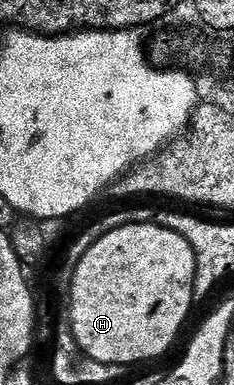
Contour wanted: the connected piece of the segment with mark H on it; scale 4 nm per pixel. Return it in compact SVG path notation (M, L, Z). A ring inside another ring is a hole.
M122 225L113 231L109 231L109 235L97 239L97 243L93 243L93 247L89 247L89 251L85 251L85 255L77 263L75 273L71 277L71 296L69 298L71 308L69 308L69 314L71 316L72 333L76 337L80 351L103 364L125 365L128 367L134 367L138 361L151 361L154 357L161 356L178 339L179 332L182 331L183 324L186 323L187 316L191 313L191 305L196 304L196 271L197 259L193 247L189 247L189 239L185 239L185 235L181 235L177 231L166 229L160 225Z

